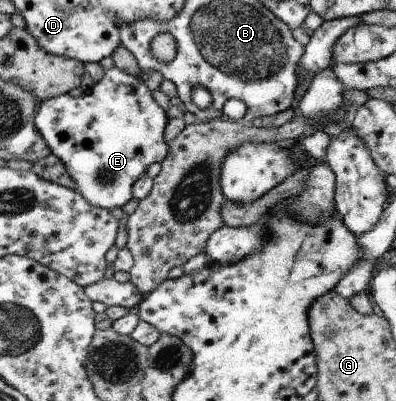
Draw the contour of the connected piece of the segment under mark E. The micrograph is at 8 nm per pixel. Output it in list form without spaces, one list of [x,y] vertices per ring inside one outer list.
[[[112,68],[78,97],[64,93],[38,101],[34,125],[50,153],[65,167],[74,190],[89,205],[109,211],[125,205],[132,197],[133,183],[149,165],[167,155],[163,128],[169,118],[164,111],[151,98],[140,77]]]

